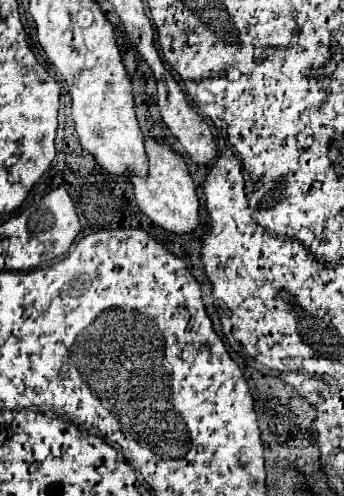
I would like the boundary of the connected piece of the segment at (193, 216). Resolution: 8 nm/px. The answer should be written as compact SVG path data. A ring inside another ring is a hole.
M145 137L145 153L147 153L147 165L149 171L145 177L129 177L135 189L135 197L139 203L139 209L153 219L159 227L173 233L189 233L197 229L199 225L199 199L195 193L193 179L189 177L189 169L185 159L175 153L171 147Z

